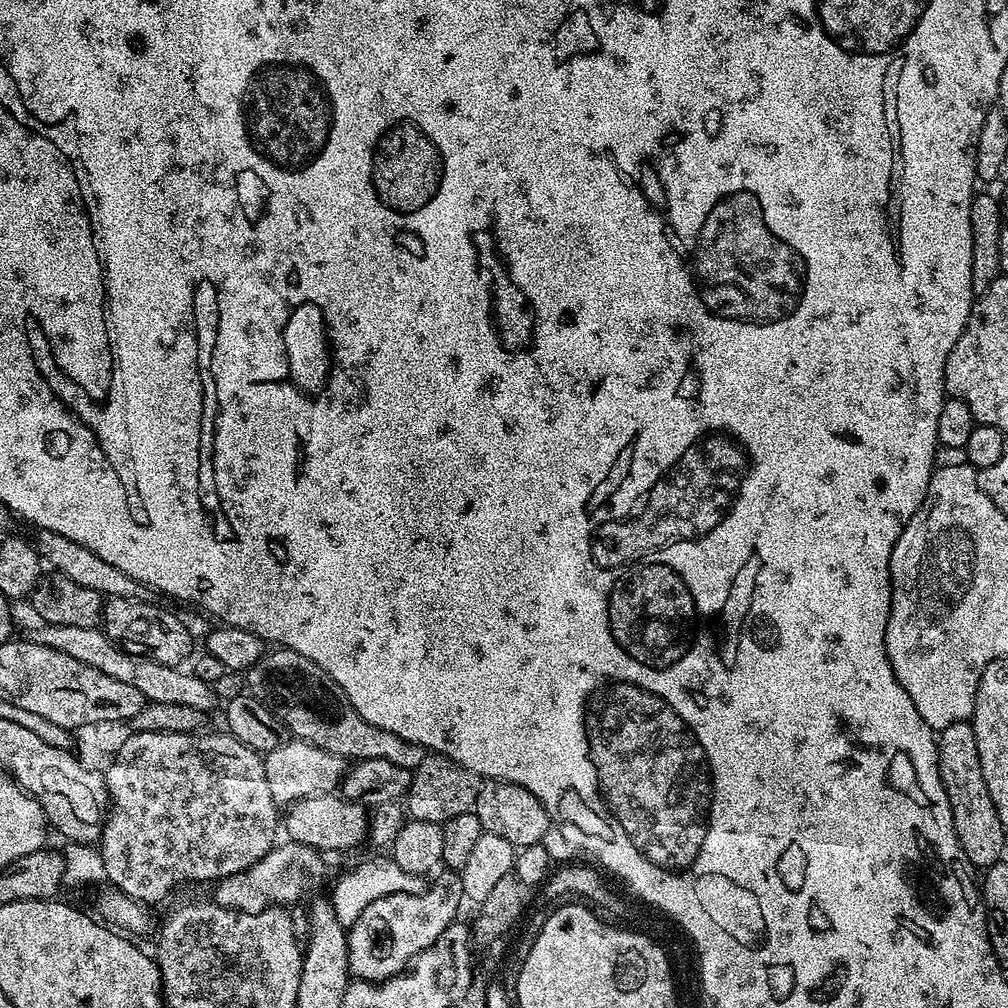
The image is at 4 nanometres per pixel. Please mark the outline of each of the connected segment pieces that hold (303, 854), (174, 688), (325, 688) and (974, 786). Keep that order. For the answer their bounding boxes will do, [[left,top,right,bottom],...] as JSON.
[[215,842,325,912],[30,624,217,714],[246,648,426,770],[938,721,1006,870]]

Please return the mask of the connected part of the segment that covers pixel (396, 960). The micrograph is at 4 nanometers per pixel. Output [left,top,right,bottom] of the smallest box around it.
[347,886,462,982]

